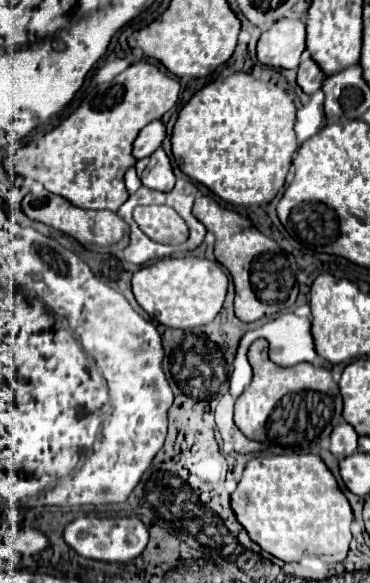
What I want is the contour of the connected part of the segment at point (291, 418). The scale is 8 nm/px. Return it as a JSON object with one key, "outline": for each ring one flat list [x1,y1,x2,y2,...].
{"outline":[[256,339,250,349,248,349,248,361,252,365,254,377,252,383,246,387,246,391,236,399,234,405,234,423,238,429,254,441,260,441,272,451,274,455,284,455,284,453,314,453,324,459,328,469,334,473,336,479,338,475,338,461,328,449,328,437,332,429,342,421,342,397,338,391,338,383,332,379,332,373,324,367,314,367,312,363,298,363,294,367,278,367,268,359,268,341,266,339]]}

